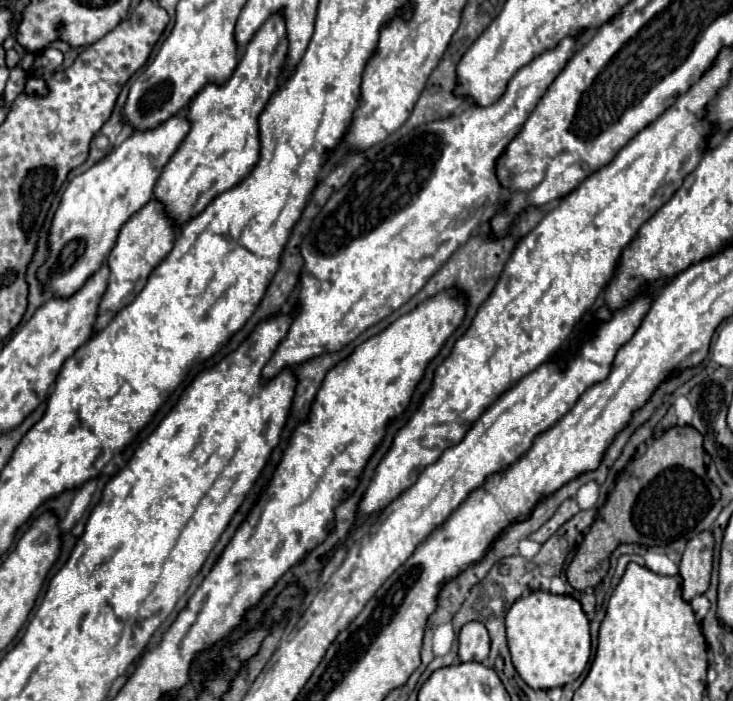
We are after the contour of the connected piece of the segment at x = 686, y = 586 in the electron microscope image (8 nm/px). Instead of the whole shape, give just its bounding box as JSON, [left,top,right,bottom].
[680,531,714,603]

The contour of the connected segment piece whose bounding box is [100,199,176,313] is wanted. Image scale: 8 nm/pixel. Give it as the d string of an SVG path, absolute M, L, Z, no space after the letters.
M152 199L142 211L130 217L130 221L122 227L114 249L106 259L106 265L110 267L110 279L108 279L108 289L100 303L100 313L106 313L106 311L118 313L128 303L132 303L132 299L136 299L136 295L144 289L144 283L148 281L148 275L152 273L152 269L160 265L162 259L170 253L174 235L176 235L176 229L172 221L166 217L162 203L158 203L156 199Z

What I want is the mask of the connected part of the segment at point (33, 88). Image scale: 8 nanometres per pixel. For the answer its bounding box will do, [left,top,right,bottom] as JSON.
[24,77,46,95]

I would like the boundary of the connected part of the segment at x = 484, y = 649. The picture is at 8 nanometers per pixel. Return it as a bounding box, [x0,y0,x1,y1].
[458,621,490,663]

